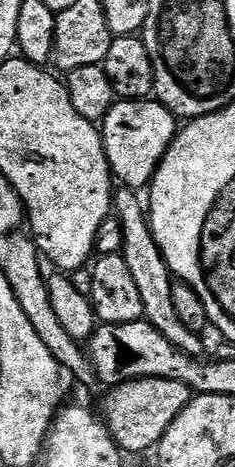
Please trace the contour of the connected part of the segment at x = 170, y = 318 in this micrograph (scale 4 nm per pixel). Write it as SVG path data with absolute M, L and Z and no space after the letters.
M119 188L115 192L113 206L114 213L122 227L121 254L125 257L128 269L131 270L135 284L139 287L139 294L143 299L144 315L146 322L150 323L158 332L164 334L172 345L176 345L186 356L203 358L207 353L201 340L201 334L187 328L180 321L179 314L172 300L172 283L174 276L170 267L164 261L163 253L155 243L154 235L150 231L148 215L142 200L133 188Z

